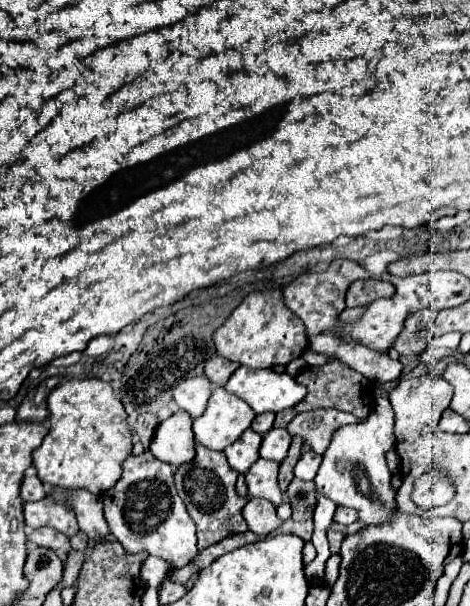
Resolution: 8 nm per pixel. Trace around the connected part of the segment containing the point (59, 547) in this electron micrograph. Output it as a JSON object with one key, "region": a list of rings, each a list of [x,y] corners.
{"region":[[[37,528],[29,534],[29,540],[35,544],[35,546],[43,546],[43,548],[49,548],[61,556],[69,554],[71,550],[71,544],[69,544],[69,538],[53,528]]]}

